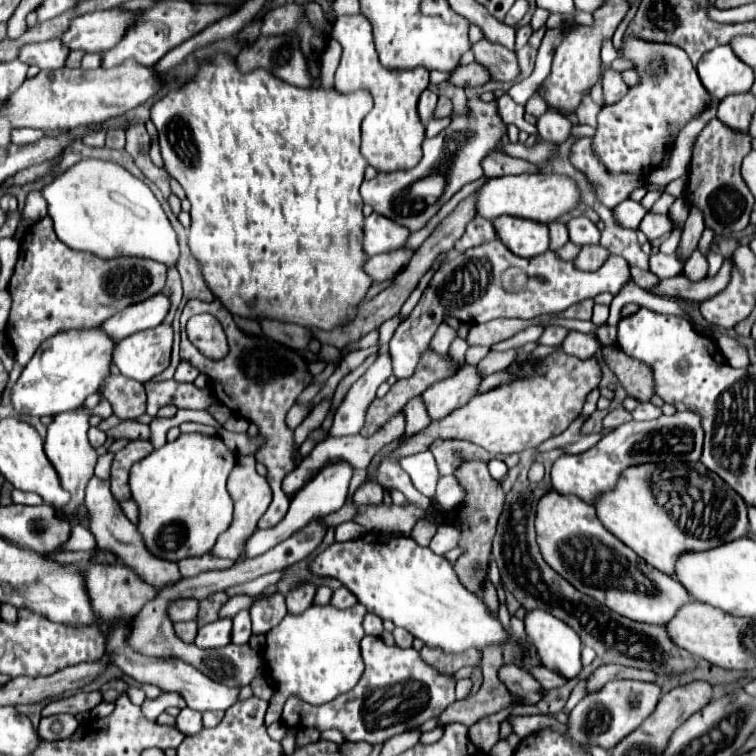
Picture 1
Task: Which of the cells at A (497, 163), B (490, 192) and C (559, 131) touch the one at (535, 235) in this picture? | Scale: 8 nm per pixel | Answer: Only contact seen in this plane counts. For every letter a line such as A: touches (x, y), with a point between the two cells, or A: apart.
A: apart
B: touches (521, 217)
C: apart

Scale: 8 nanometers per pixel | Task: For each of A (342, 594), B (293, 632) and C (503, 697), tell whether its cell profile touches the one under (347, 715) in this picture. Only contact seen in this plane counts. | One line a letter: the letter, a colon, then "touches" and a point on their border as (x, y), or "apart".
A: apart
B: touches (337, 696)
C: touches (445, 708)

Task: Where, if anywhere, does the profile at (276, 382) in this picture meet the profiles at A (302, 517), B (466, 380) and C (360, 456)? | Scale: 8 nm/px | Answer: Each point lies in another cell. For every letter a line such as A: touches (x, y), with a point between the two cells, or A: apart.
A: touches (279, 520)
B: apart
C: touches (282, 481)

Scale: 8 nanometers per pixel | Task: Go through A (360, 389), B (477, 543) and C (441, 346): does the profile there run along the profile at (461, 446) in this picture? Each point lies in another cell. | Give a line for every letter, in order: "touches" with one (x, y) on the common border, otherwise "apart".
A: apart
B: touches (470, 461)
C: apart

